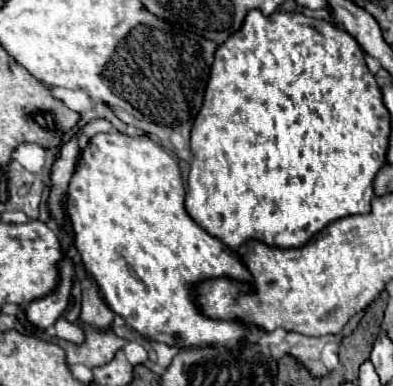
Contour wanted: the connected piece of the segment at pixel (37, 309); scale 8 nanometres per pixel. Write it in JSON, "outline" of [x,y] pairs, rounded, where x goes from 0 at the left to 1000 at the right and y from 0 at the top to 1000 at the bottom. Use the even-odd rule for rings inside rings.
{"outline":[[[176,663],[160,668],[155,689],[150,689],[150,741],[140,756],[130,756],[125,767],[109,767],[99,777],[84,777],[79,788],[64,793],[64,819],[69,829],[104,850],[104,855],[120,855],[130,850],[145,824],[155,824],[165,793],[170,793],[170,777],[176,777],[176,756],[181,756],[181,736],[186,736],[186,684],[176,674]]]}

